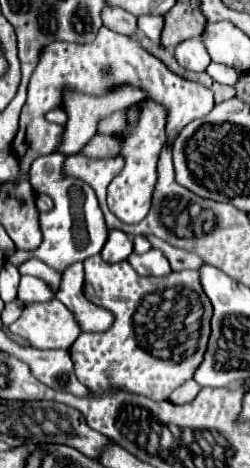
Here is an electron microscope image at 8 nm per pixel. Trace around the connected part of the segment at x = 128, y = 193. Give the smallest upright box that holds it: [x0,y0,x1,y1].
[98,99,166,223]

